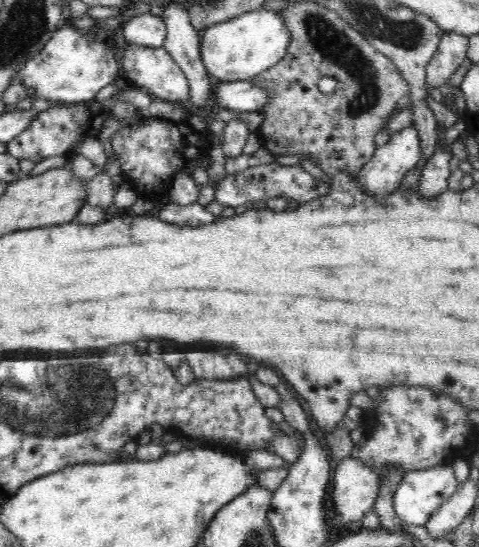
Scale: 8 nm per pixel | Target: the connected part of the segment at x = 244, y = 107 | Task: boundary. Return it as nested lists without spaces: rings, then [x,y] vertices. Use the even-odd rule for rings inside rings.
[[[251,80],[217,82],[213,91],[215,107],[234,112],[258,111],[268,102],[267,90],[253,85]]]

